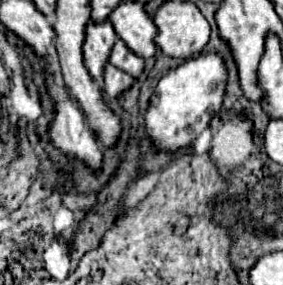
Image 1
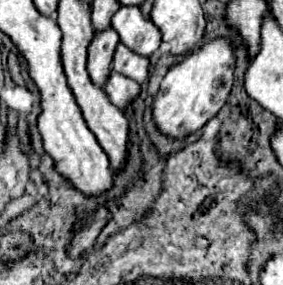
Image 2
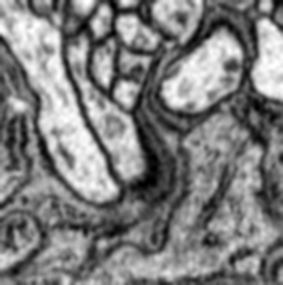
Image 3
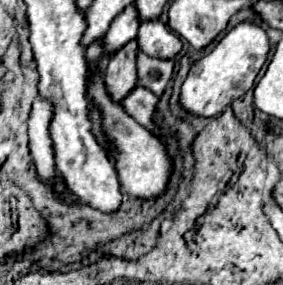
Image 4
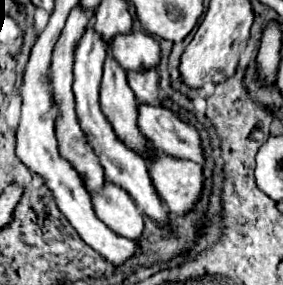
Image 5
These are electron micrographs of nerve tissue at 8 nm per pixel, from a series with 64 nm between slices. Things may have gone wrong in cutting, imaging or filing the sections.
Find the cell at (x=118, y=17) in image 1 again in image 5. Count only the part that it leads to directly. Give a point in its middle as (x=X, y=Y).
(x=141, y=51)

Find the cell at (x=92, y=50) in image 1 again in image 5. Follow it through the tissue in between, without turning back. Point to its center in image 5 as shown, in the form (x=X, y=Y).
(x=121, y=107)

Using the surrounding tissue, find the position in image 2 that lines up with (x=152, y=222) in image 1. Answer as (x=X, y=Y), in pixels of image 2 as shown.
(x=146, y=216)

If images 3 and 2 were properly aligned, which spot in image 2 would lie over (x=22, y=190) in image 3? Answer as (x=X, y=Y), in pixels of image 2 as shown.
(x=22, y=195)

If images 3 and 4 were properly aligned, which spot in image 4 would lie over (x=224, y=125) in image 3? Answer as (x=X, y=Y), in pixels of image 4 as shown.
(x=222, y=141)

